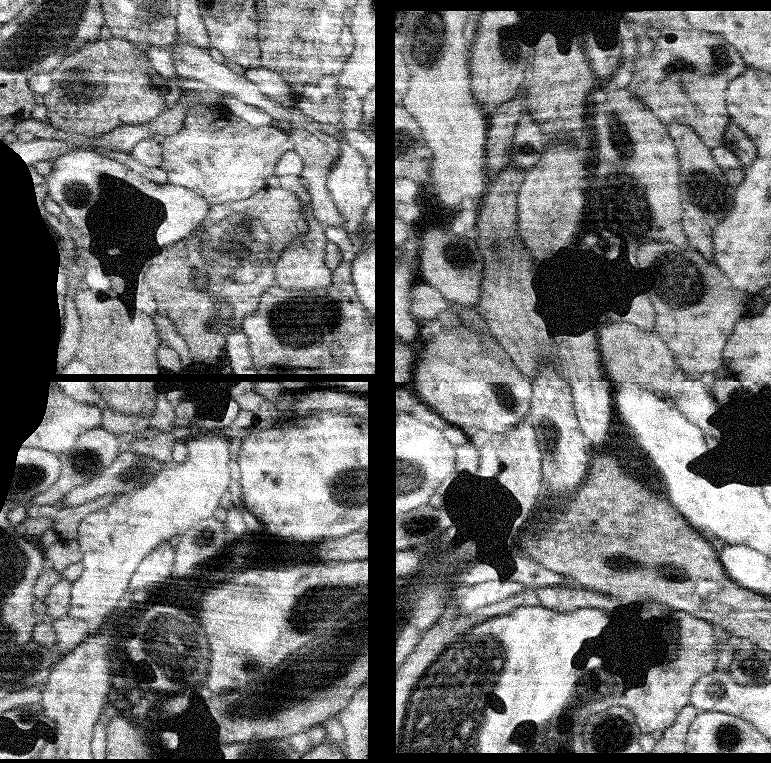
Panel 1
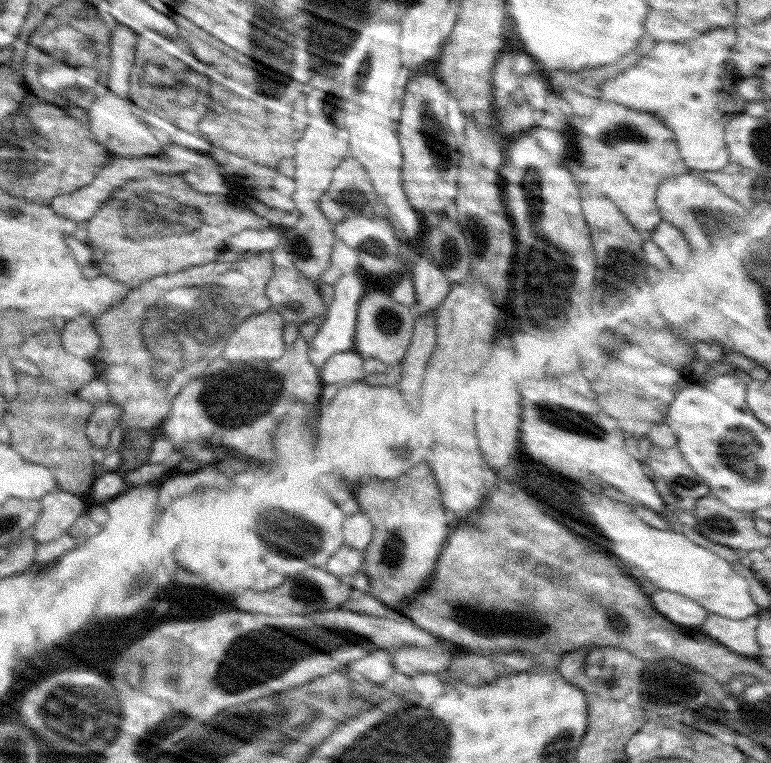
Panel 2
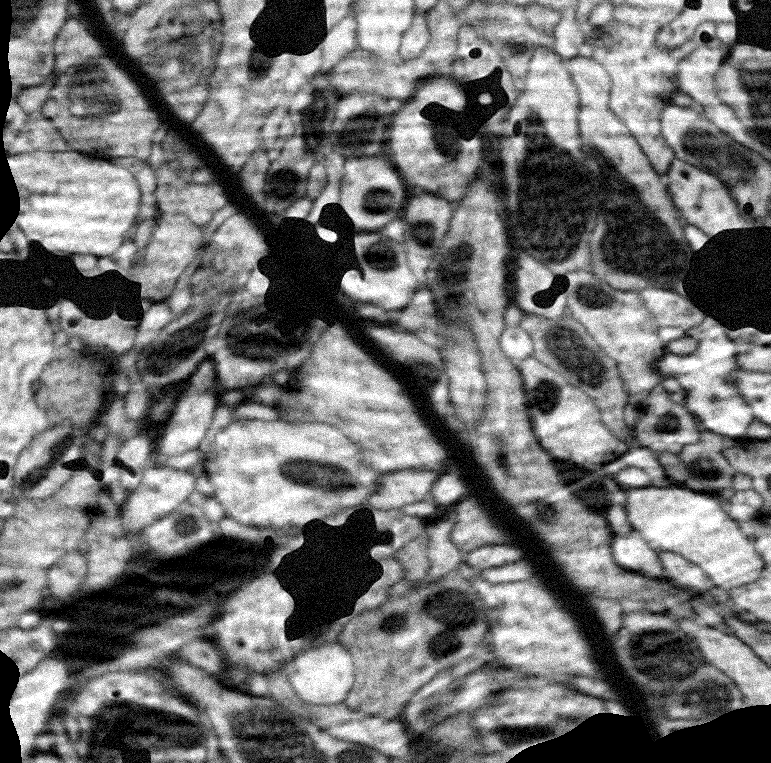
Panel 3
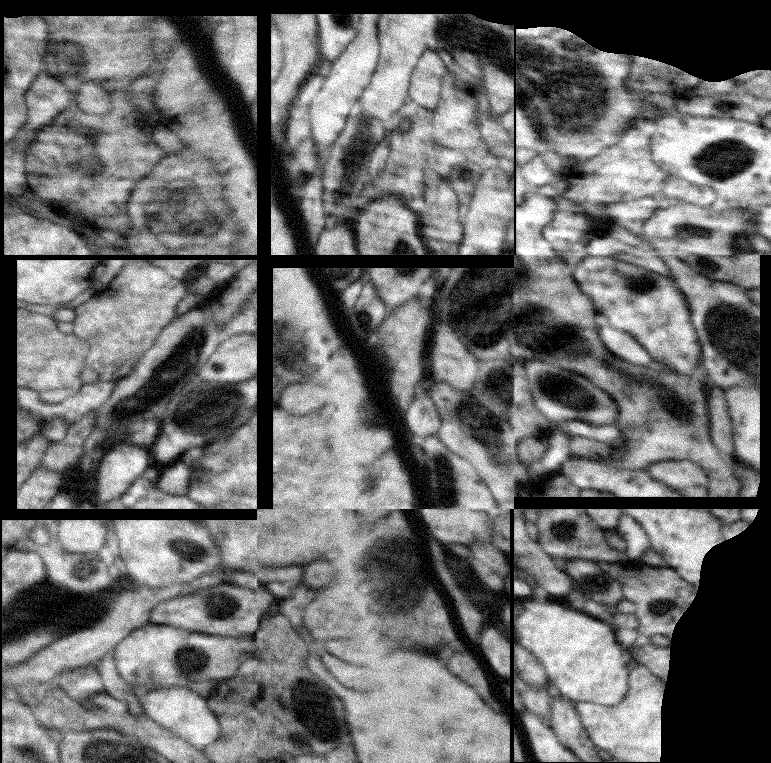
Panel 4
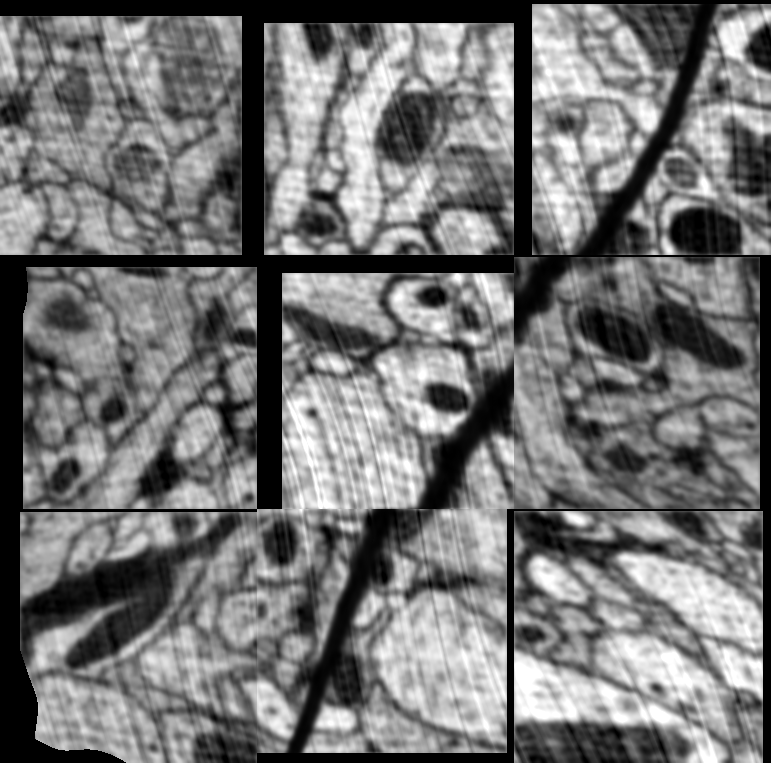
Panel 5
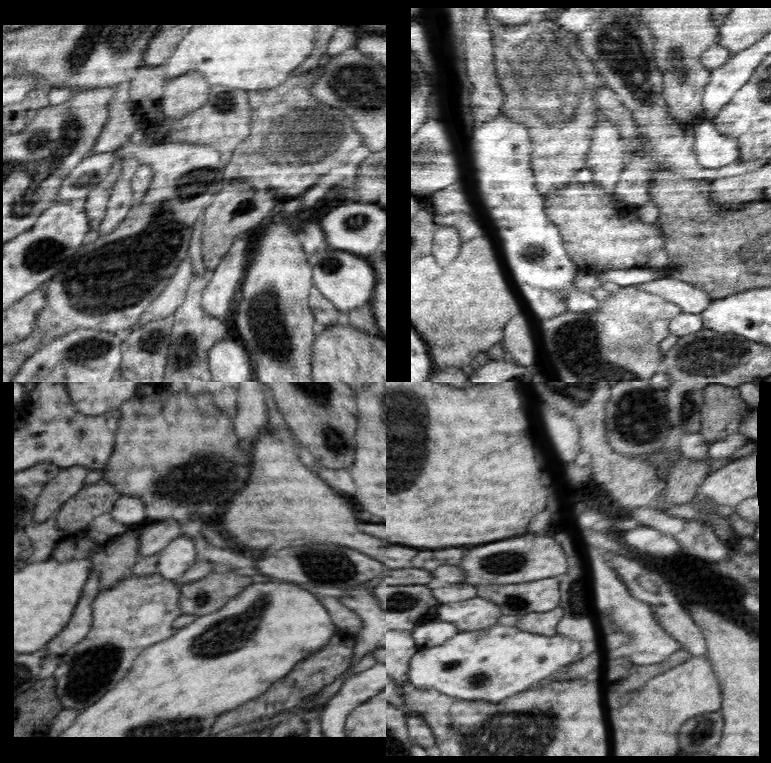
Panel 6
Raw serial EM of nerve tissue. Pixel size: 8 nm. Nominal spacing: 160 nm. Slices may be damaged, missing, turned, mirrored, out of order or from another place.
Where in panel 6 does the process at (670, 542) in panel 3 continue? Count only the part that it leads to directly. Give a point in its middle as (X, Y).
(19, 614)

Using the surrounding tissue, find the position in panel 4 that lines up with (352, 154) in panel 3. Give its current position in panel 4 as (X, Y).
(323, 223)

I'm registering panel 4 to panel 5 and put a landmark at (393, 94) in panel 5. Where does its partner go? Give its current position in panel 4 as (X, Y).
(355, 100)

